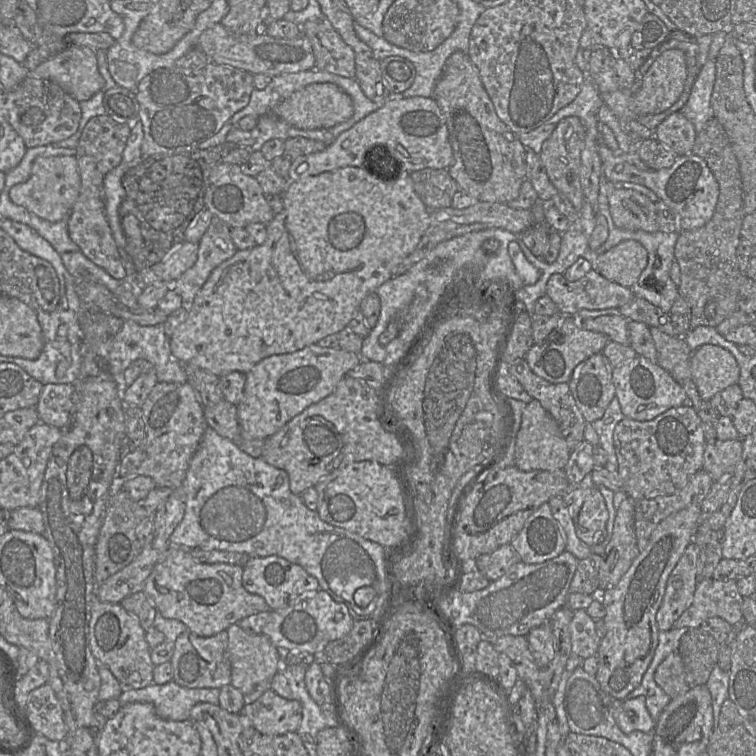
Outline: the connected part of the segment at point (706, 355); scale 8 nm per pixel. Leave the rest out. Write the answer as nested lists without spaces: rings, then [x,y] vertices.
[[[707,344],[696,349],[691,357],[690,370],[703,401],[725,388],[738,384],[740,369],[734,356],[726,349]]]

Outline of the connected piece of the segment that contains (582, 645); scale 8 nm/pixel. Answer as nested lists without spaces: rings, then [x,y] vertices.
[[[579,609],[573,612],[570,623],[572,653],[582,659],[597,654],[601,638],[597,635],[595,620],[586,610]]]

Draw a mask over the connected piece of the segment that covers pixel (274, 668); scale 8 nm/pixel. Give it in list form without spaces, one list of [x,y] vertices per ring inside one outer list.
[[[238,623],[231,625],[226,631],[228,633],[228,657],[231,663],[230,684],[246,695],[264,683],[271,683],[282,666],[283,652],[264,634],[249,634]]]

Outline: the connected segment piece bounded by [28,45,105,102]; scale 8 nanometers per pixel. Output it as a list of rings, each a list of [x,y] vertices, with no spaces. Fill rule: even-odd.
[[[68,45],[41,63],[28,77],[50,80],[78,102],[91,99],[105,85],[98,70],[96,50],[76,45]]]

